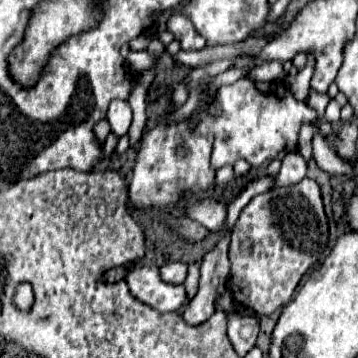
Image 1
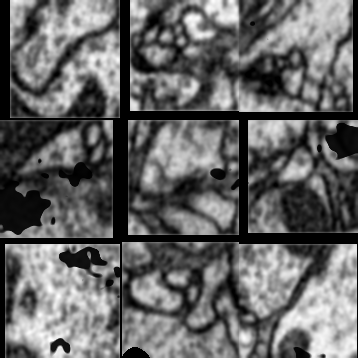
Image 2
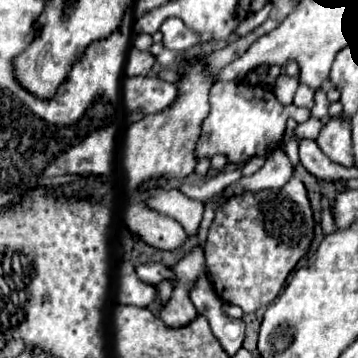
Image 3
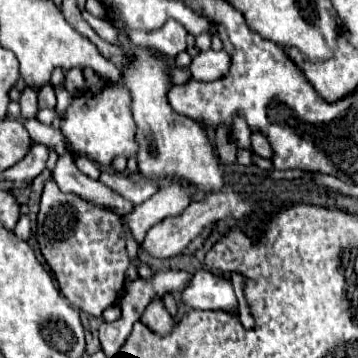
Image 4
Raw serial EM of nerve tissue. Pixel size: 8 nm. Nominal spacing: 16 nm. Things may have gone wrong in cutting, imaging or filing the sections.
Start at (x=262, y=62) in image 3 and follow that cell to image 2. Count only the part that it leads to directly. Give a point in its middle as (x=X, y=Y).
(x=322, y=20)

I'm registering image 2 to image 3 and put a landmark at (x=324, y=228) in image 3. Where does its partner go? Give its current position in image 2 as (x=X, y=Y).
(x=341, y=223)

